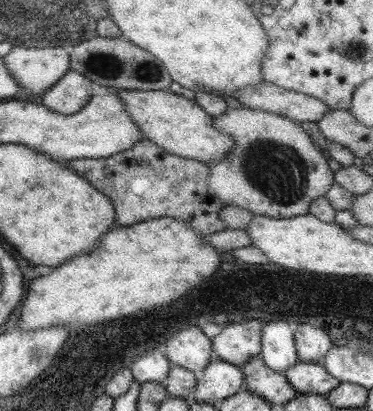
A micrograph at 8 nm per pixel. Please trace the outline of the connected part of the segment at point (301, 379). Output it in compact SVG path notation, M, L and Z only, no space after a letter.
M297 361L283 373L289 385L298 393L325 395L340 383L327 373L323 365L315 363Z

